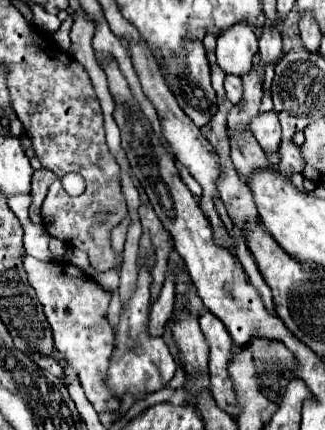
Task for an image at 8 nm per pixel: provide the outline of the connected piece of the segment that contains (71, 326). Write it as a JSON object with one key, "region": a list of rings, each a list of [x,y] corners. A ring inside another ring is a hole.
{"region":[[[25,257],[25,271],[31,287],[37,293],[37,299],[43,305],[45,317],[53,331],[53,341],[59,353],[71,363],[79,373],[81,385],[89,403],[99,413],[117,413],[119,399],[109,395],[109,389],[103,387],[105,371],[109,367],[109,357],[113,353],[113,327],[107,321],[107,307],[111,295],[103,291],[93,279],[85,275],[79,267],[65,261],[39,261],[35,257]]]}

